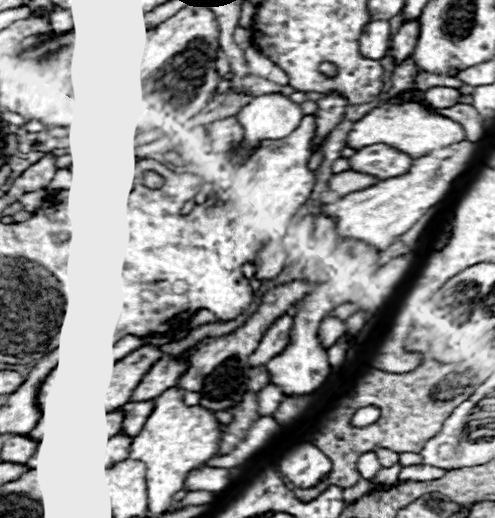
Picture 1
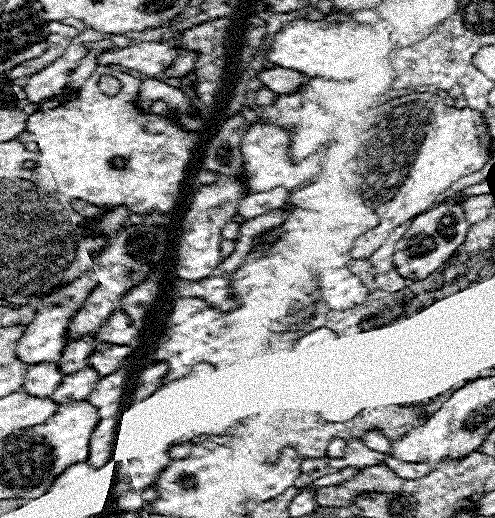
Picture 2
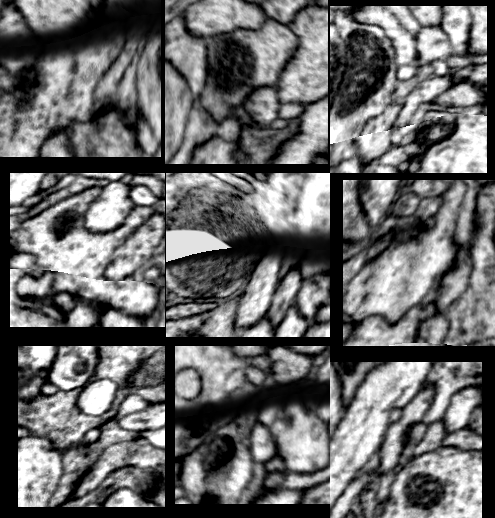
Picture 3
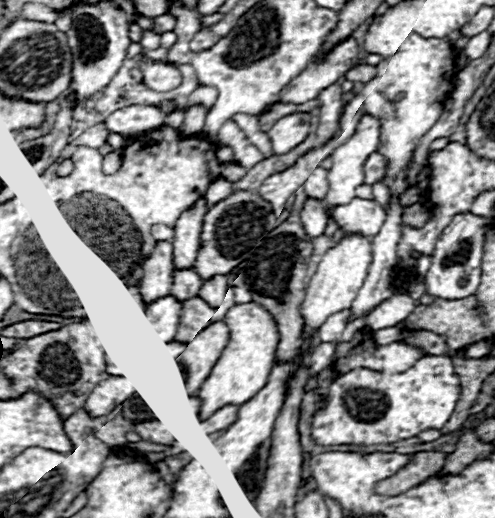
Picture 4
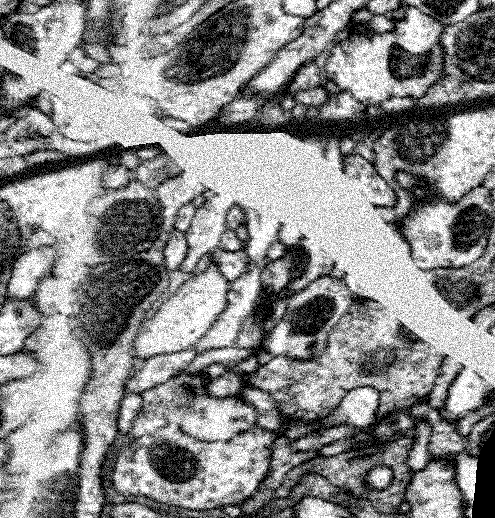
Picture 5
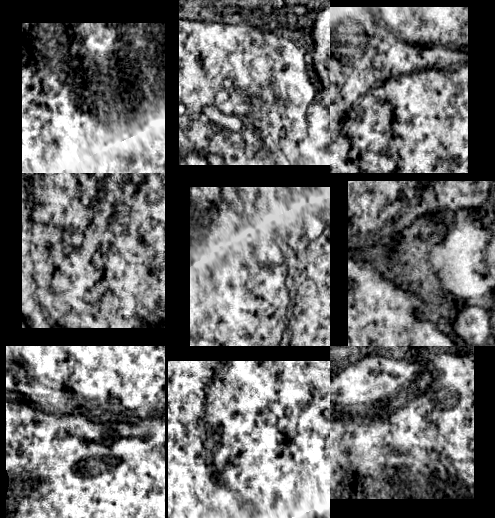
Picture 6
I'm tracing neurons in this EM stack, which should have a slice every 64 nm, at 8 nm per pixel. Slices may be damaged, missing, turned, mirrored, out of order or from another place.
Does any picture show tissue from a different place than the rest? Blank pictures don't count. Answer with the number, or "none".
6

